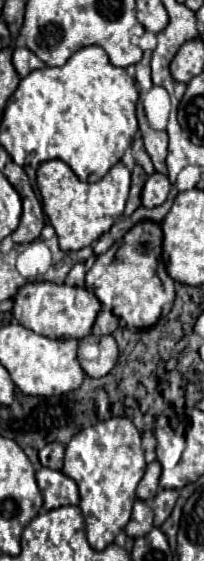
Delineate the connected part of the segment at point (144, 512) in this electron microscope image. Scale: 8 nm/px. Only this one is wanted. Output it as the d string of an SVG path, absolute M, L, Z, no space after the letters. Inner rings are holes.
M136 500L134 502L134 510L132 510L132 518L128 522L128 526L124 528L124 532L130 536L130 538L140 538L140 536L146 536L154 526L152 526L152 518L154 518L154 512L148 504L144 504L142 500Z

